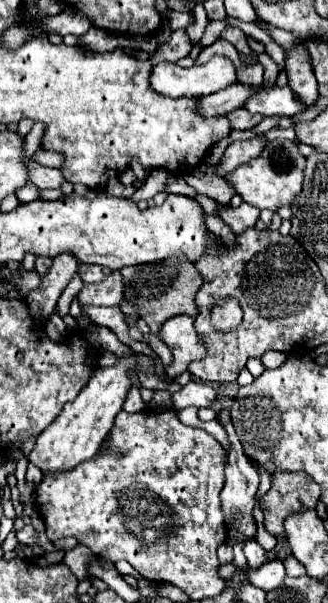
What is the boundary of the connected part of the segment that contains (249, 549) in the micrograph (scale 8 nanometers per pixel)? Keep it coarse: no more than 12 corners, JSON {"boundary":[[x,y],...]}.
{"boundary":[[247,541],[243,551],[250,568],[265,563],[265,549],[257,541]]}

